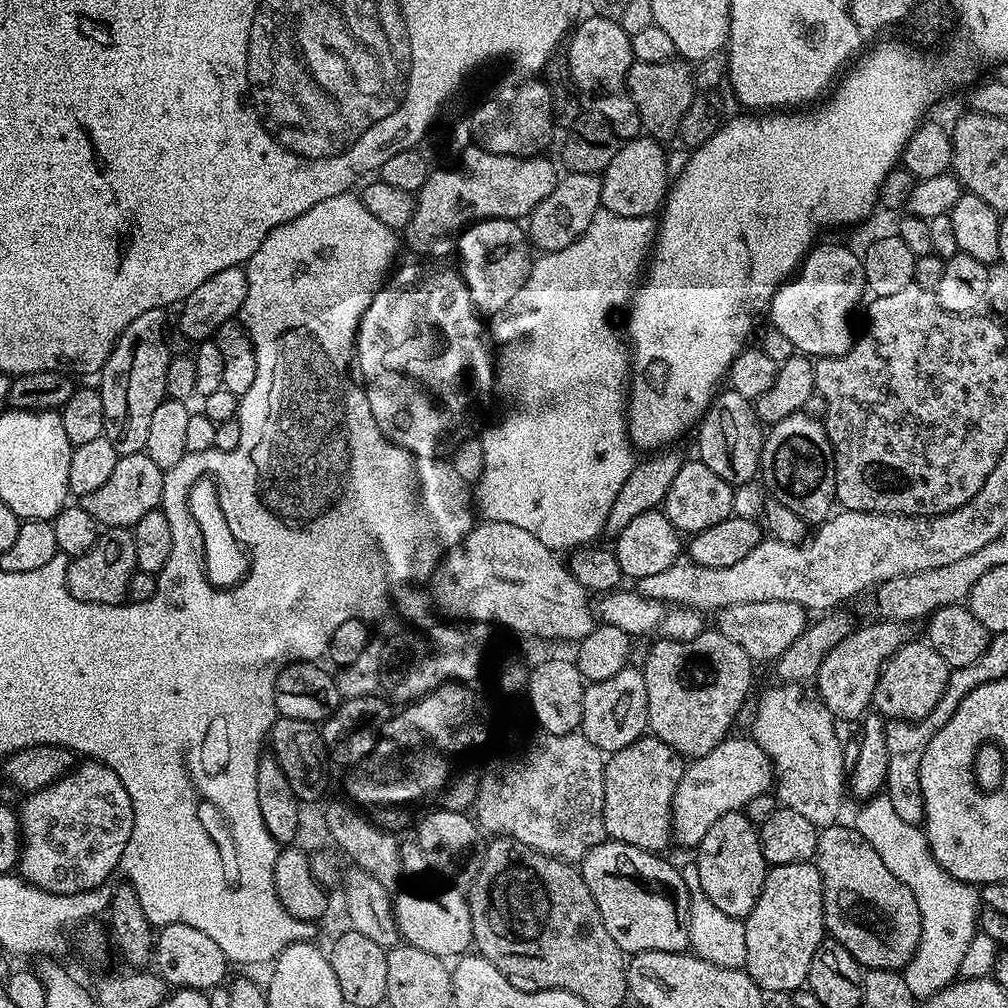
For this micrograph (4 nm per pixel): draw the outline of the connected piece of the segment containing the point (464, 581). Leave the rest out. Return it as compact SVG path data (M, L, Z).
M481 519L465 535L462 543L449 547L443 560L436 565L430 577L432 596L436 599L437 606L448 615L445 617L460 622L479 622L485 626L501 624L520 636L579 642L586 638L586 634L594 631L598 617L590 600L588 604L586 589L576 581L567 563L559 558L561 557L555 551L544 546L529 531L522 530L513 523Z

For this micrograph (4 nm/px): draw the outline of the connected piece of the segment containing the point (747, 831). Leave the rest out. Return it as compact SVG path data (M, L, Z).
M743 811L726 814L718 818L710 830L706 830L706 838L702 838L694 855L706 898L710 898L710 902L714 902L722 914L730 914L739 920L748 916L750 910L754 910L754 902L758 902L758 894L762 894L770 867L762 854L757 825L751 824Z

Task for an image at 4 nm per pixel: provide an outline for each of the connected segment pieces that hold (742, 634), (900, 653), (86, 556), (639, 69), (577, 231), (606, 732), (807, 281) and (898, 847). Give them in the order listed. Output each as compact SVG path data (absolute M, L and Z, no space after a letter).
M771 600L770 602L742 602L738 606L726 606L715 613L714 620L716 620L715 627L719 632L726 634L730 642L738 642L738 646L746 650L746 654L752 661L775 662L783 652L790 650L790 646L798 642L798 638L804 633L806 627L804 616L806 616L806 609L798 602Z
M905 642L884 664L884 669L880 672L878 686L872 695L875 711L889 721L927 720L946 690L949 671L948 663L931 644Z
M104 528L97 535L94 546L69 563L64 575L64 586L69 596L82 602L94 604L119 604L128 592L128 582L133 572L137 571L131 531L127 528Z
M673 58L666 62L633 62L628 71L626 91L638 110L641 129L647 135L661 141L675 137L680 123L690 110L692 97L698 89L693 83L693 69L683 59Z
M568 172L557 179L554 190L546 194L542 202L532 211L531 216L526 220L526 231L531 243L541 253L557 252L570 242L574 242L590 226L596 212L601 211L600 195L602 186L600 176L597 173L582 174L581 172Z
M639 667L624 668L614 678L591 681L585 687L582 698L582 733L600 748L604 754L611 754L630 746L649 731L646 682Z
M840 244L819 245L804 257L795 275L776 289L770 305L770 324L790 338L797 353L805 352L811 358L845 356L854 343L852 311L863 296L863 259Z
M886 794L874 796L861 808L854 821L856 831L878 851L886 868L900 882L909 886L918 902L922 914L922 938L910 963L902 970L902 975L912 996L918 1000L928 999L949 987L960 973L965 953L978 933L979 910L982 906L979 889L975 885L961 883L941 867L932 854L927 835L920 832L916 836L915 825L902 820Z

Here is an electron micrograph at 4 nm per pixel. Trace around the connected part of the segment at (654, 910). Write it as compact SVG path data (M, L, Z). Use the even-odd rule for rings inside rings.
M607 838L594 846L579 861L578 867L586 886L590 886L590 894L594 894L594 902L598 906L598 914L602 914L602 922L610 933L610 938L618 942L621 952L635 954L637 952L682 952L689 947L690 926L688 925L688 891L682 878L680 868L670 861L663 860L663 855L647 852L638 846L630 846L626 842Z

